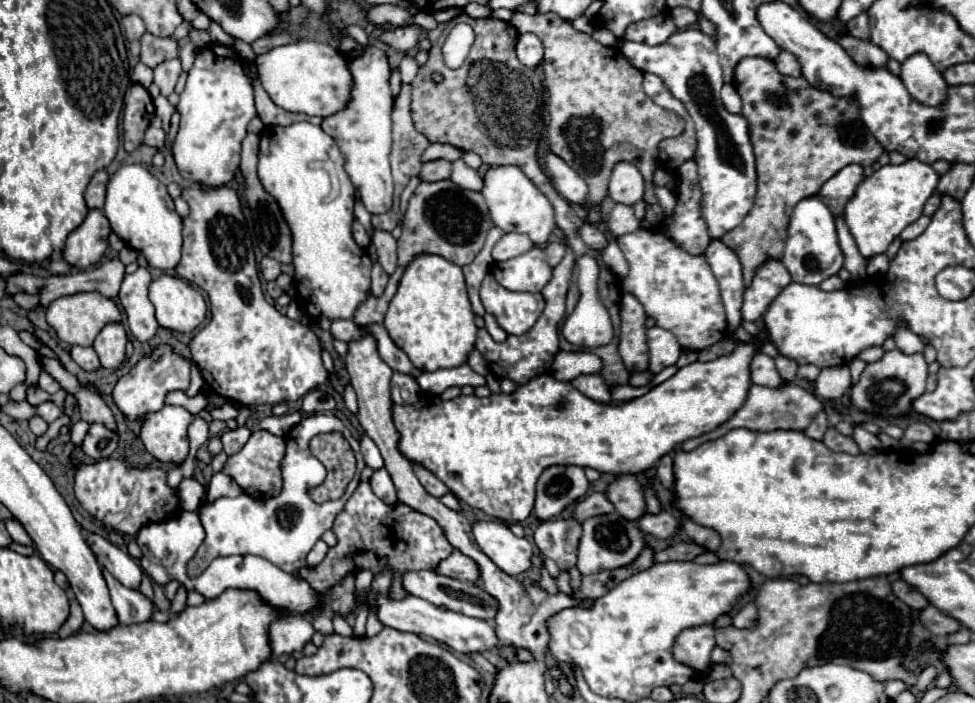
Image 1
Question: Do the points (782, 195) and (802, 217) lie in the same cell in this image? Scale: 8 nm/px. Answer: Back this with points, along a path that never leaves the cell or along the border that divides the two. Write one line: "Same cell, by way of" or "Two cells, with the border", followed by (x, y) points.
Two cells, with the border (782, 260), (786, 240), (788, 237), (788, 226), (790, 223), (790, 218), (793, 209), (799, 204), (799, 201), (802, 201), (807, 197), (817, 196)

